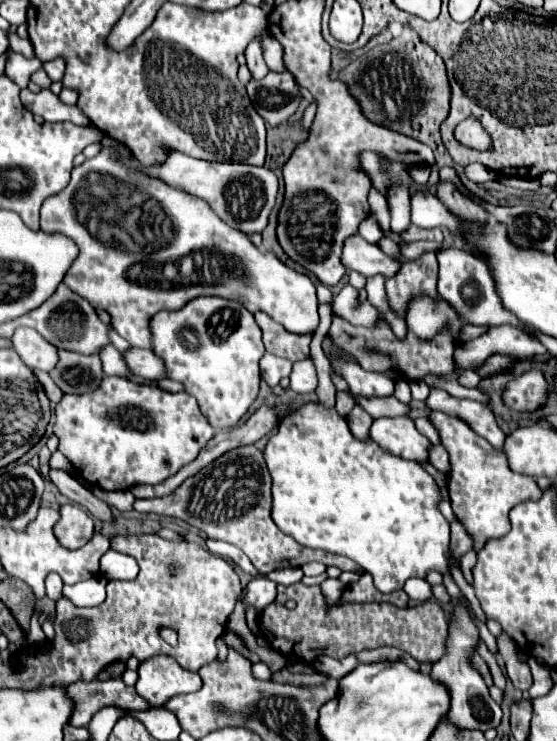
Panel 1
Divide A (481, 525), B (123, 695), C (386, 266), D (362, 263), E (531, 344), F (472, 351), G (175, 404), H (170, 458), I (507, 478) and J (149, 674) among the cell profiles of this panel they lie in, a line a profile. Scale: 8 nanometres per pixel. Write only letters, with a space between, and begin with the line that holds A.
A I
B
C D
E F
G H
J

